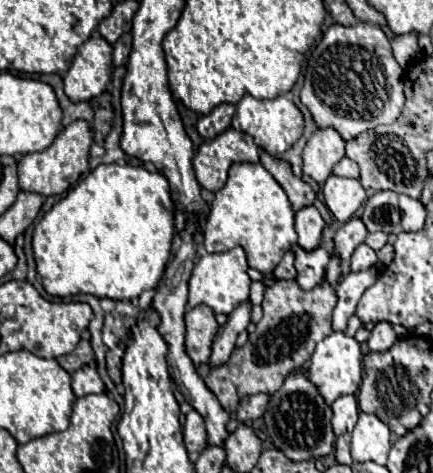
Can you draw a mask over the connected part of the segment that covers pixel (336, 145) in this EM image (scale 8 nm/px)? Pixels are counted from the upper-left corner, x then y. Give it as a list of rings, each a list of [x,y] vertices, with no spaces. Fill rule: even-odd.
[[[317,128],[303,152],[303,172],[323,184],[333,166],[345,156],[345,140],[335,128]]]

